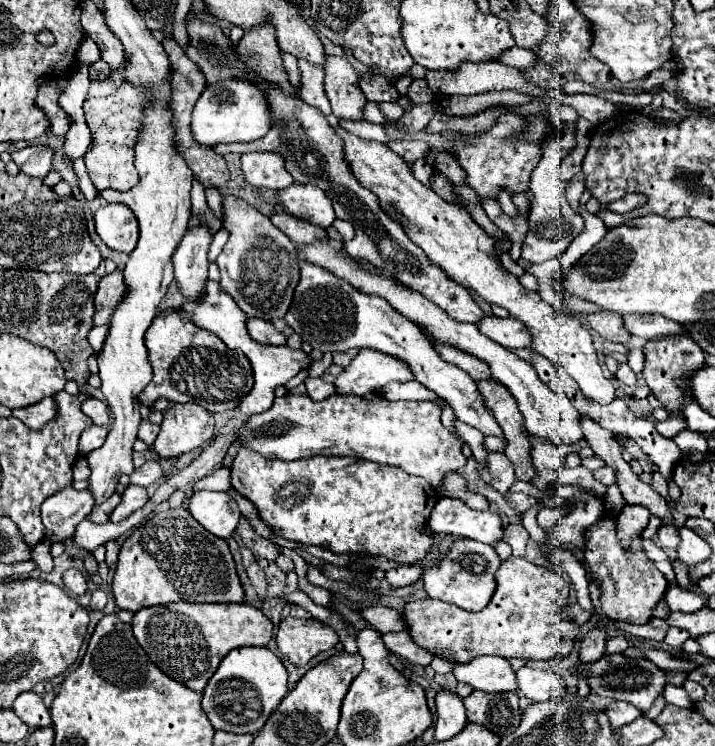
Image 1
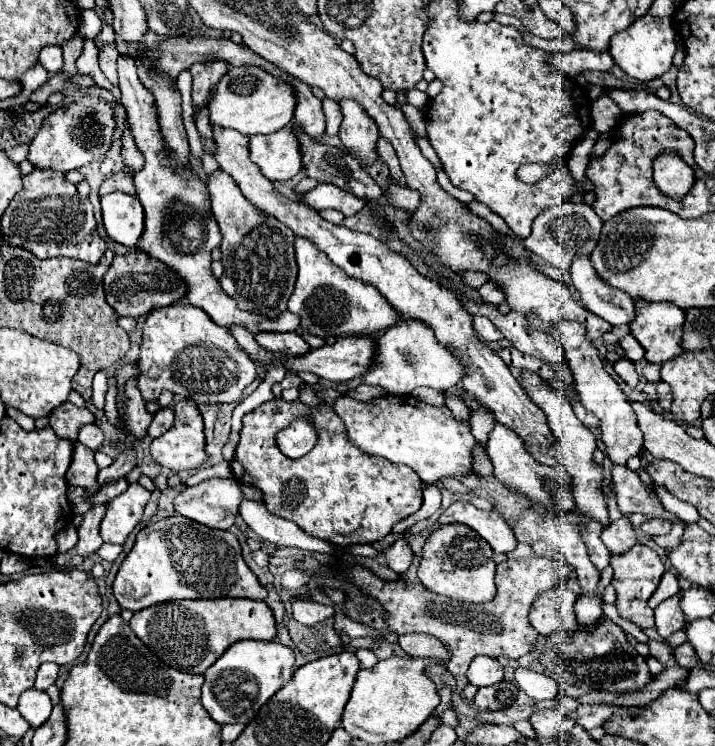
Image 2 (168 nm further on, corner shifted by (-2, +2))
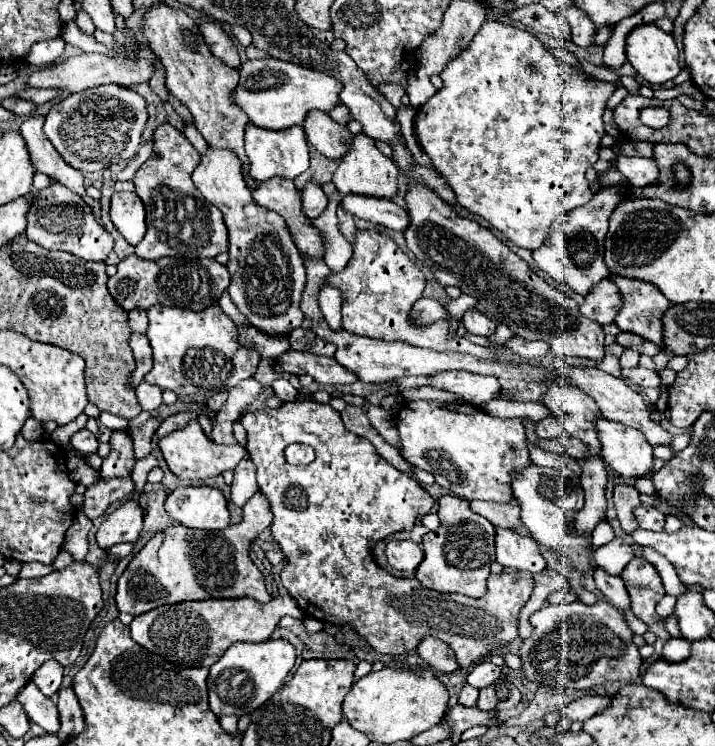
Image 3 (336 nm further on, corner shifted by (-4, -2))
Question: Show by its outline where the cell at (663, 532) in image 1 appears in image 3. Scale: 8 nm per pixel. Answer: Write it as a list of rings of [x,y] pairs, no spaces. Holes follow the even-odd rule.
[[[643,504],[643,506],[635,508],[633,516],[635,516],[635,520],[639,522],[639,528],[645,528],[645,530],[661,532],[663,526],[665,526],[665,514],[659,512],[657,508],[649,506],[649,504]]]

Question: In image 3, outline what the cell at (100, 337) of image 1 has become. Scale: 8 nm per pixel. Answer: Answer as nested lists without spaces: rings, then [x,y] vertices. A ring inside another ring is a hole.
[[[135,308],[129,312],[129,328],[133,332],[147,332],[147,314],[143,308]]]

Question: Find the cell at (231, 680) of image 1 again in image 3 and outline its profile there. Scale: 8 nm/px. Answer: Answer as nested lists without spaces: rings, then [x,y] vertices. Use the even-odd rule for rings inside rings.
[[[269,638],[267,642],[237,642],[233,644],[219,662],[211,666],[209,684],[209,706],[217,716],[223,714],[251,714],[265,700],[269,700],[285,682],[287,674],[295,666],[295,646],[283,638]]]

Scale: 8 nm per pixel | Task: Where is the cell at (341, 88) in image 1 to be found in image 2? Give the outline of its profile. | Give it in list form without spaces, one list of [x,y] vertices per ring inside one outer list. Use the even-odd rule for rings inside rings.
[[[341,100],[339,106],[343,114],[343,122],[339,128],[339,138],[343,146],[361,162],[373,162],[377,156],[375,144],[379,138],[377,124],[373,124],[373,120],[365,116],[361,104],[357,104],[355,100]]]

